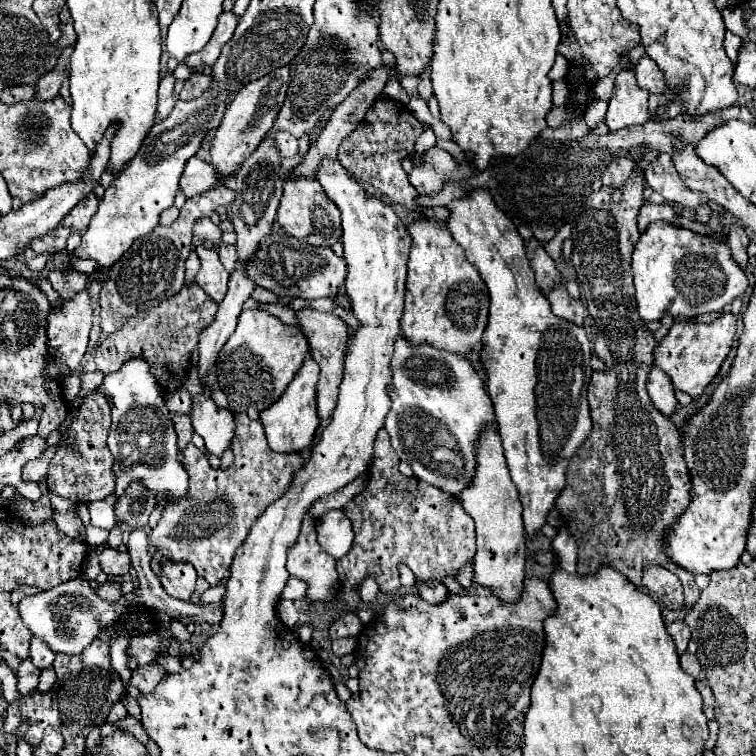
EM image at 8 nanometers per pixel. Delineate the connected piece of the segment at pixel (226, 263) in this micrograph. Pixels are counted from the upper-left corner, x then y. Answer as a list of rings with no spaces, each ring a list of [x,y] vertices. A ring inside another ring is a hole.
[[[221,245],[219,247],[219,257],[221,257],[221,263],[227,269],[227,273],[233,273],[235,267],[237,267],[237,259],[239,259],[235,245]]]

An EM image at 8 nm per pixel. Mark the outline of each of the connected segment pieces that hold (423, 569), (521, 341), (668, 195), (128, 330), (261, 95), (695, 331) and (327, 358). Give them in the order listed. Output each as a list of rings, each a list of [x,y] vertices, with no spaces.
[[[381,429],[381,433],[377,435],[375,441],[375,455],[373,455],[373,463],[369,467],[369,481],[367,487],[361,495],[357,495],[343,511],[345,515],[351,519],[353,529],[355,529],[355,541],[351,551],[337,561],[337,573],[339,573],[339,597],[341,597],[341,605],[349,605],[355,607],[359,601],[359,585],[365,577],[373,577],[379,585],[379,589],[383,593],[397,593],[397,589],[401,587],[399,583],[399,563],[405,563],[415,575],[417,581],[441,581],[443,577],[451,575],[455,577],[459,567],[463,567],[469,559],[473,559],[475,553],[475,525],[473,519],[461,509],[461,503],[457,501],[455,495],[443,493],[441,489],[419,481],[419,479],[409,479],[403,477],[397,469],[399,465],[399,457],[393,453],[391,445],[389,445],[389,437],[385,437],[385,431]]]
[[[467,189],[467,195],[453,199],[449,205],[449,231],[453,239],[463,247],[469,263],[473,263],[483,281],[489,287],[491,307],[489,307],[489,325],[483,333],[483,371],[487,379],[487,393],[493,401],[495,419],[499,425],[499,435],[505,449],[507,467],[513,483],[517,485],[519,499],[523,505],[523,521],[527,535],[535,535],[543,525],[549,509],[553,507],[557,493],[565,485],[565,469],[569,457],[577,451],[577,445],[585,441],[591,429],[591,417],[585,397],[585,385],[591,377],[591,343],[585,335],[585,329],[569,321],[553,317],[549,301],[535,287],[535,277],[529,267],[523,239],[519,237],[513,221],[497,207],[491,193],[485,189]]]
[[[661,153],[653,163],[647,165],[645,179],[653,191],[661,193],[667,201],[675,201],[681,207],[695,209],[697,205],[707,205],[707,197],[703,193],[693,193],[681,181],[669,153]]]
[[[193,283],[191,287],[185,285],[183,291],[177,293],[177,297],[171,297],[169,301],[163,301],[153,309],[137,313],[123,325],[123,329],[109,335],[95,351],[95,363],[103,375],[109,375],[117,371],[125,361],[141,357],[149,363],[151,375],[157,379],[161,389],[165,393],[171,393],[185,383],[191,353],[197,349],[201,331],[207,329],[209,323],[213,323],[215,313],[217,303],[207,293],[203,293],[197,283]]]
[[[289,65],[245,85],[237,93],[237,97],[229,103],[223,121],[213,137],[213,149],[211,149],[211,165],[221,177],[233,175],[271,131],[273,121],[277,119],[277,113],[285,101],[287,89],[289,89]]]
[[[731,313],[719,315],[709,325],[703,325],[703,323],[689,325],[689,323],[677,321],[669,329],[667,337],[659,341],[657,353],[655,353],[655,365],[661,367],[671,377],[671,383],[675,389],[685,391],[691,397],[699,397],[705,391],[705,387],[711,383],[711,379],[717,375],[723,359],[727,357],[733,345],[735,329],[737,329],[737,319]]]
[[[309,307],[299,309],[295,313],[295,317],[297,317],[297,323],[299,323],[303,335],[309,341],[311,359],[321,367],[321,375],[317,381],[317,413],[319,413],[319,417],[329,417],[329,413],[333,413],[333,409],[335,409],[335,387],[339,387],[343,381],[345,341],[347,341],[349,327],[345,321],[341,321],[333,313],[321,313],[321,311],[315,311]]]

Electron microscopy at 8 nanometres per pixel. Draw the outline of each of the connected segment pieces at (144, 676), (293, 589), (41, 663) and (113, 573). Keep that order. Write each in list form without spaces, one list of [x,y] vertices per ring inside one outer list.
[[[153,661],[135,671],[135,675],[131,677],[131,685],[135,685],[141,693],[149,693],[149,689],[155,689],[157,681],[161,681],[163,675],[165,675],[165,671],[161,667],[157,667],[157,663]]]
[[[289,577],[283,593],[281,593],[281,599],[291,599],[291,601],[297,601],[297,599],[303,599],[307,593],[307,583],[299,577]]]
[[[33,637],[31,639],[31,659],[33,659],[33,665],[37,665],[39,669],[45,669],[45,667],[51,667],[55,653],[49,649],[49,645],[45,645],[43,639]]]
[[[105,549],[99,555],[99,561],[107,577],[119,577],[119,575],[129,573],[129,555],[127,553],[119,553],[117,549]]]

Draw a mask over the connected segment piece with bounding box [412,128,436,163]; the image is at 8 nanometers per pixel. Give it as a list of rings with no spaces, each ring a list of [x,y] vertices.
[[[429,128],[421,133],[415,144],[415,154],[412,158],[412,162],[421,163],[423,162],[423,155],[426,151],[436,144],[436,135],[433,130]]]

